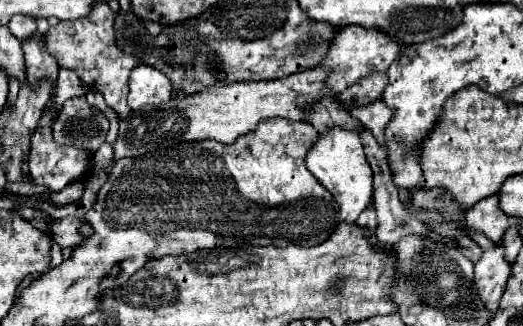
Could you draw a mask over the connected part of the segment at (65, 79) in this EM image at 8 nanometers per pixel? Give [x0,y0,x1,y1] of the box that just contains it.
[54,68,86,108]

